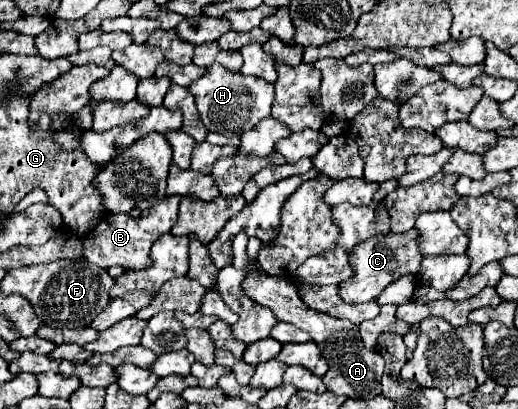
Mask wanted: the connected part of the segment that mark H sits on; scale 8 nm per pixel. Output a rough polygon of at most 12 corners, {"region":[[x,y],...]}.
{"region":[[221,66],[189,86],[205,128],[241,136],[271,114],[273,84]]}

